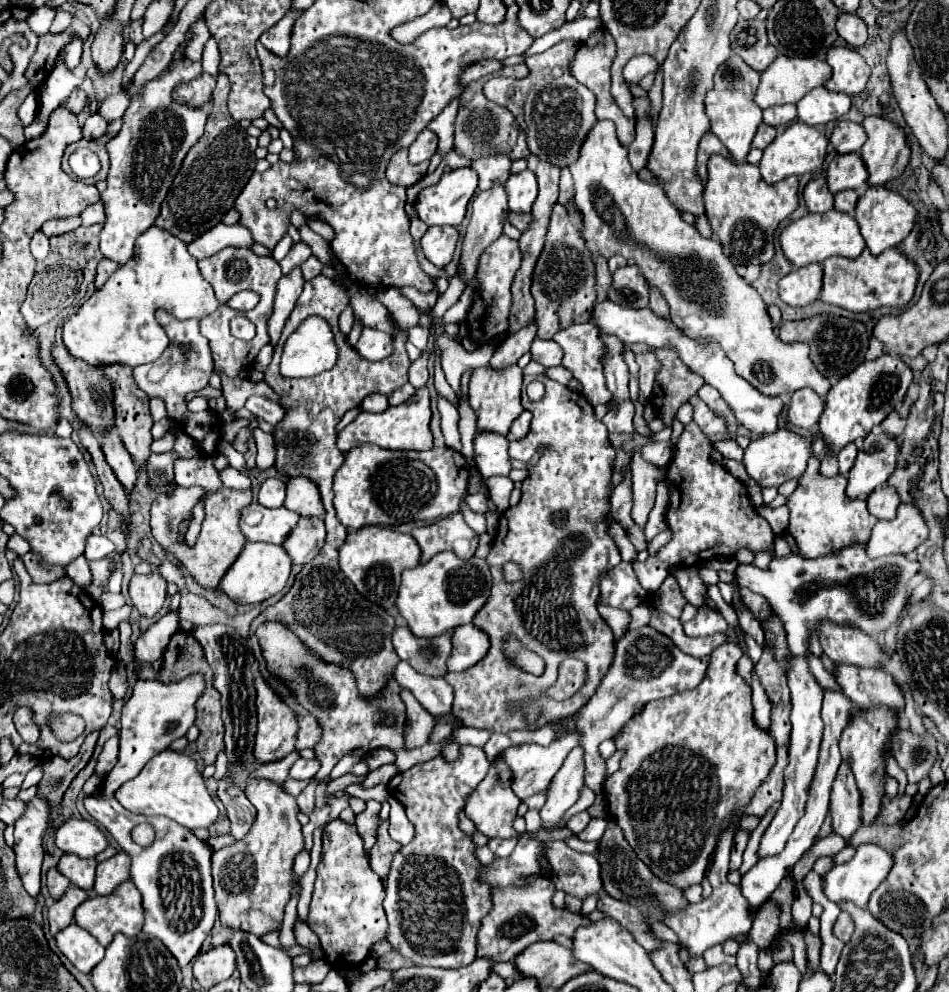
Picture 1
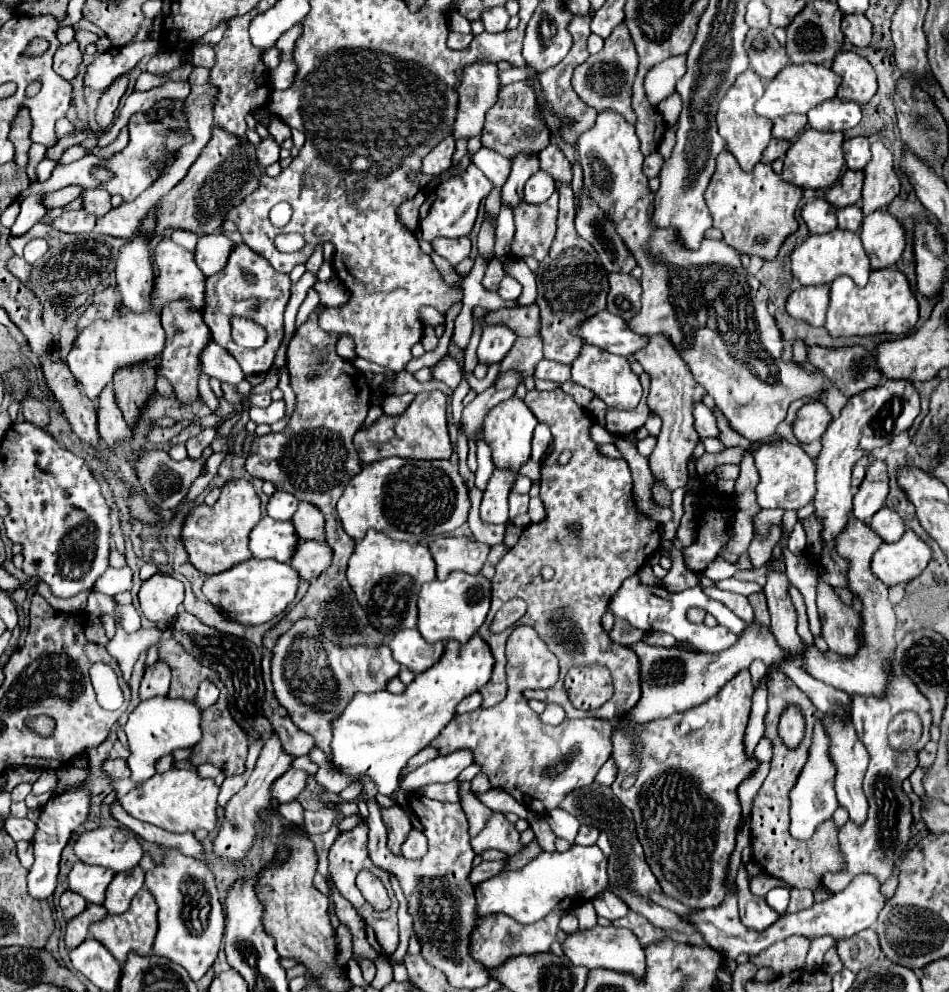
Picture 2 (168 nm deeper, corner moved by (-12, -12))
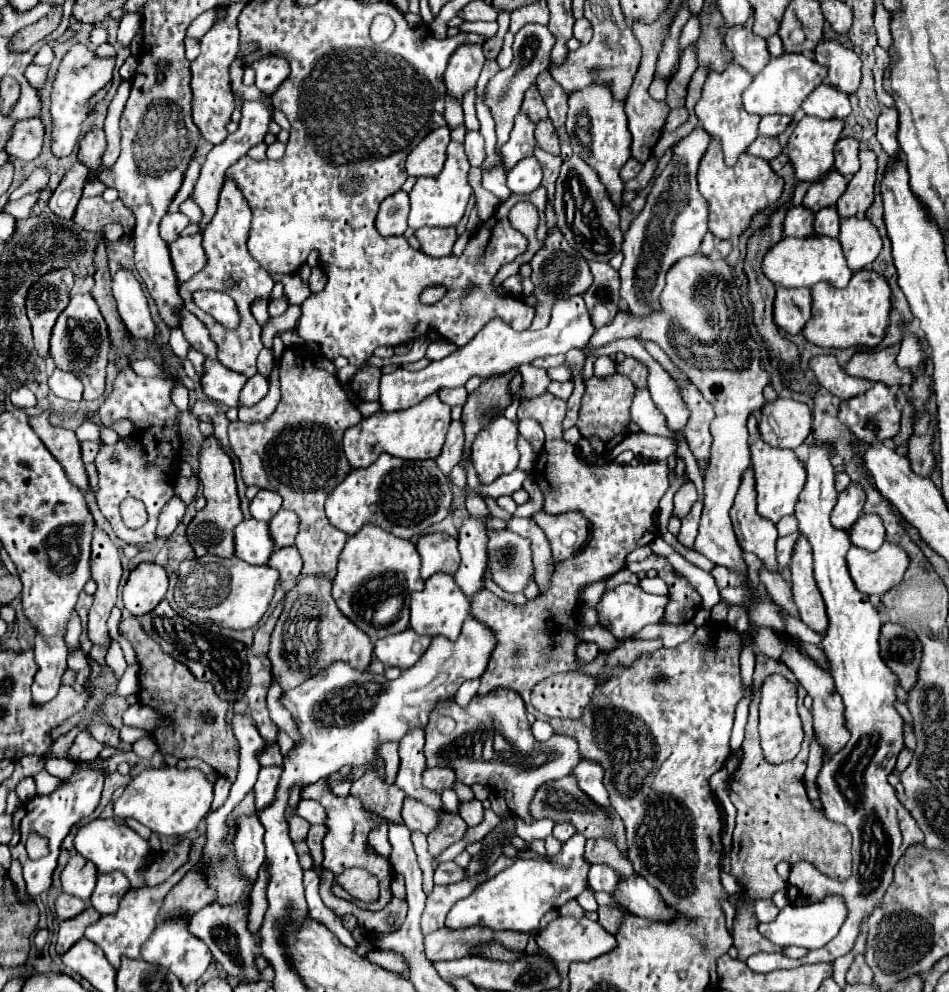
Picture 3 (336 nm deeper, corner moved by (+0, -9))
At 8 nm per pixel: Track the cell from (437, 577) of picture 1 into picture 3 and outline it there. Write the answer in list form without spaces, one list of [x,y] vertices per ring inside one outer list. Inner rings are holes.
[[[446,573],[432,575],[426,581],[424,591],[412,593],[410,627],[420,635],[430,635],[430,637],[444,635],[444,637],[454,641],[460,633],[460,627],[462,627],[464,619],[468,617],[468,607],[470,607],[470,603],[466,601],[466,595],[458,589],[458,585],[454,585],[452,575],[446,575]]]

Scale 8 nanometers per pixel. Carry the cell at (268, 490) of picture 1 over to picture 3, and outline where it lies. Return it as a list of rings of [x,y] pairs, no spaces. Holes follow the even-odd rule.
[[[262,489],[250,501],[250,515],[254,519],[258,519],[258,521],[266,521],[268,523],[278,513],[280,507],[282,507],[282,497],[278,493],[274,493],[274,491]]]

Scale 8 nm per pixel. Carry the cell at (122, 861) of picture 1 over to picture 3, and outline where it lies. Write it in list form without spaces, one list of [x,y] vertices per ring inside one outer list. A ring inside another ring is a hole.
[[[108,873],[100,875],[98,883],[92,891],[90,905],[100,913],[100,915],[110,915],[118,911],[118,903],[124,897],[124,893],[130,889],[130,883],[122,873]]]

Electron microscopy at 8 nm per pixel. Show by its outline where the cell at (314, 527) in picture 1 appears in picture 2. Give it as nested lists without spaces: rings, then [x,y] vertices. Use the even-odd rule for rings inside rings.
[[[302,540],[292,556],[292,566],[298,570],[300,578],[314,580],[332,562],[332,548],[326,540]]]

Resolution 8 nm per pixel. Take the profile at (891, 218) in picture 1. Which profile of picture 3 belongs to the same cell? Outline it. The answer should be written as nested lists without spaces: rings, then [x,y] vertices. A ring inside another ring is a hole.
[[[850,217],[840,223],[838,241],[842,245],[846,263],[852,271],[866,269],[878,257],[882,239],[876,227],[866,217]]]

